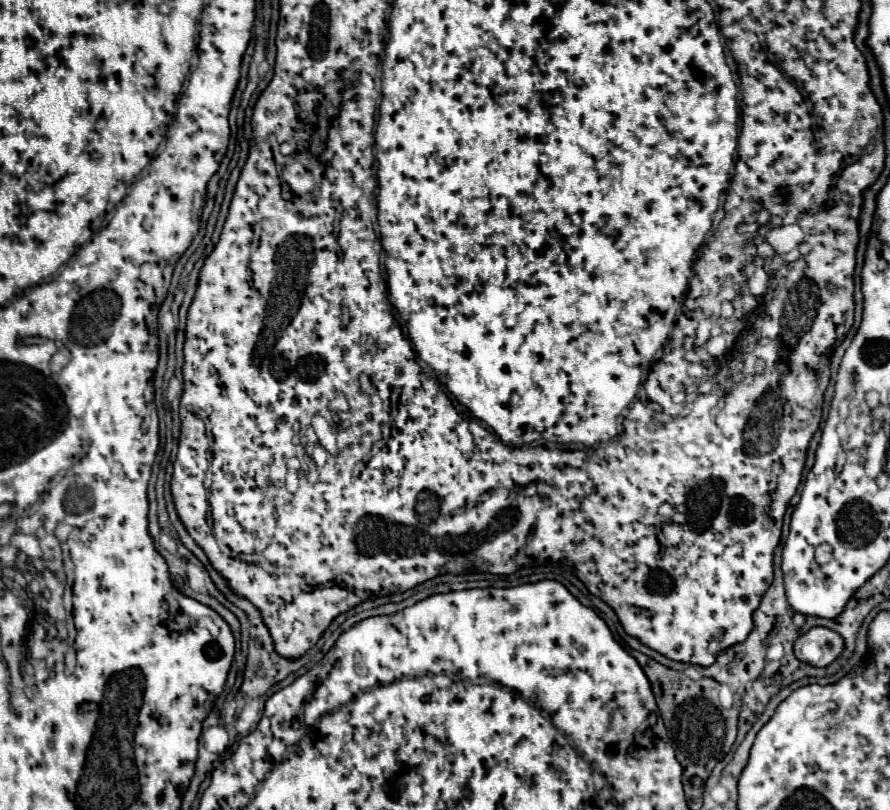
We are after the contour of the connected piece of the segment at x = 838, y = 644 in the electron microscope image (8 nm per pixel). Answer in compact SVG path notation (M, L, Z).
M812 627L794 641L794 655L814 667L830 665L844 649L844 639L828 627Z

